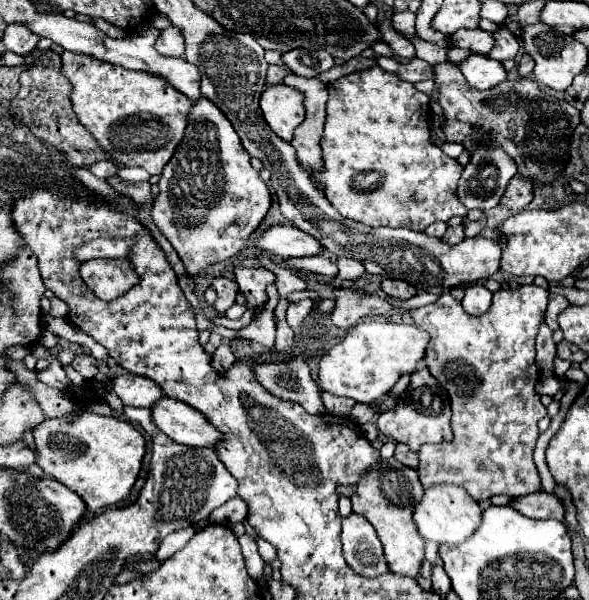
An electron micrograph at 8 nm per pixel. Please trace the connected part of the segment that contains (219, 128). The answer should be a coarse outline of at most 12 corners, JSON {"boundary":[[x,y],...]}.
{"boundary":[[193,104],[151,216],[193,276],[245,248],[271,192]]}

